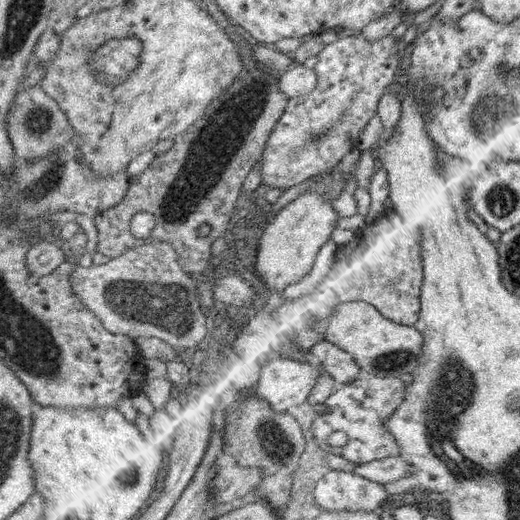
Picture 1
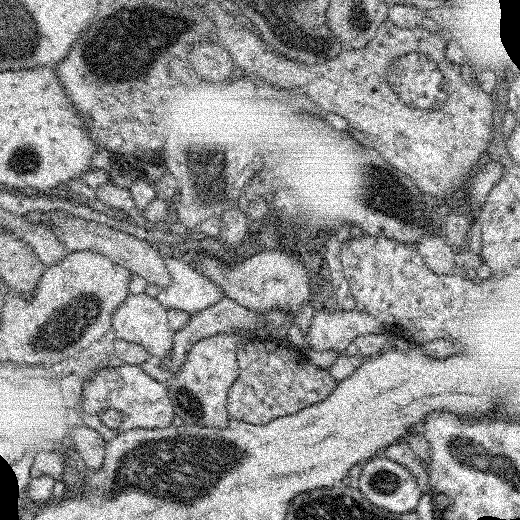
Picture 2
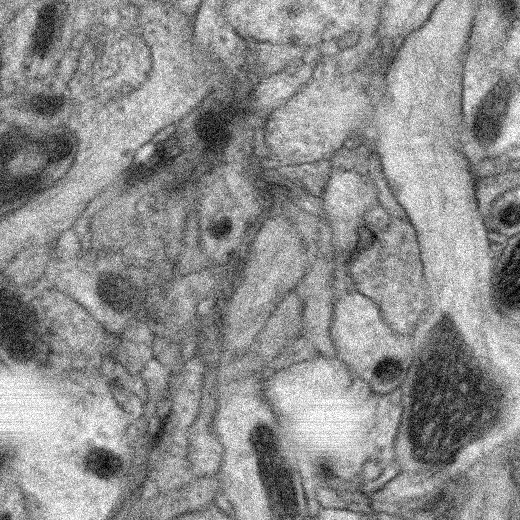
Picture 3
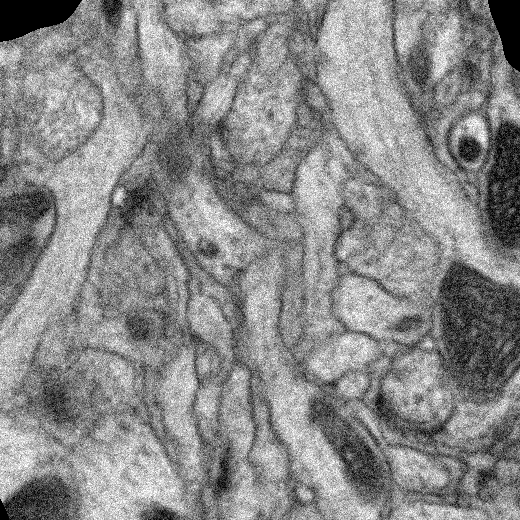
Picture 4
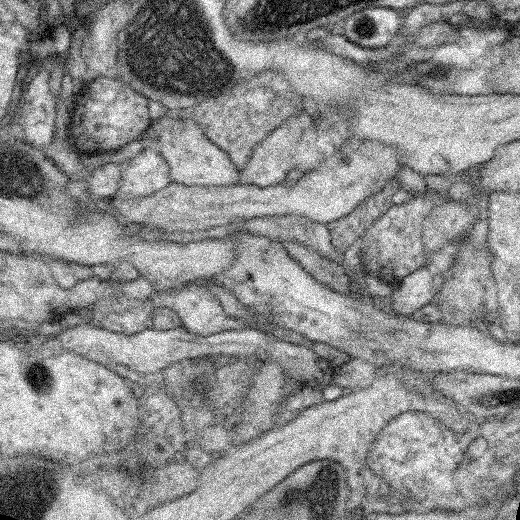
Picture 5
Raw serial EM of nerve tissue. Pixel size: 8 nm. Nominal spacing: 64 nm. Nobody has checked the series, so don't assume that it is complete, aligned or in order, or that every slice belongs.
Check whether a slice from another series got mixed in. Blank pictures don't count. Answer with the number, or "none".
none

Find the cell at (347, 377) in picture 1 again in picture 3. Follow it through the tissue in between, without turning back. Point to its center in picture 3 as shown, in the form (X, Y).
(318, 288)

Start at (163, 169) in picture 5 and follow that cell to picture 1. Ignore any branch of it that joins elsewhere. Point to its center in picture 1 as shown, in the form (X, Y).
(286, 383)

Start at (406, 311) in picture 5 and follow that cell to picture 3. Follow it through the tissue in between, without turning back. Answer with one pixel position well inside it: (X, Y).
(271, 93)

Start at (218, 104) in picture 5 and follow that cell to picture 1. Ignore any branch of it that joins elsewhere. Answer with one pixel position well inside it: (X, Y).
(383, 262)

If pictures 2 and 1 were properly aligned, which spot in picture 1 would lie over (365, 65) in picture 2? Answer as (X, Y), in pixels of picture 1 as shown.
(83, 119)

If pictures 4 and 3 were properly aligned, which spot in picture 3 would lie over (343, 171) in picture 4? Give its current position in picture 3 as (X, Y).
(375, 199)

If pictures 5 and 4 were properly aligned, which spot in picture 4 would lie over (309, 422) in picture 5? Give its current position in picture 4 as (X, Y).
(93, 221)

